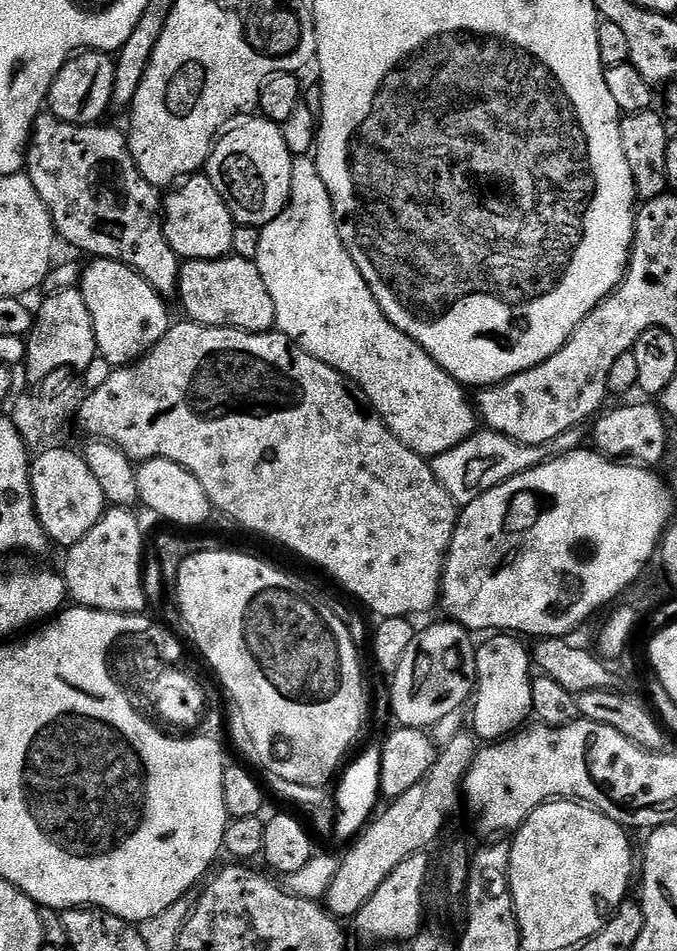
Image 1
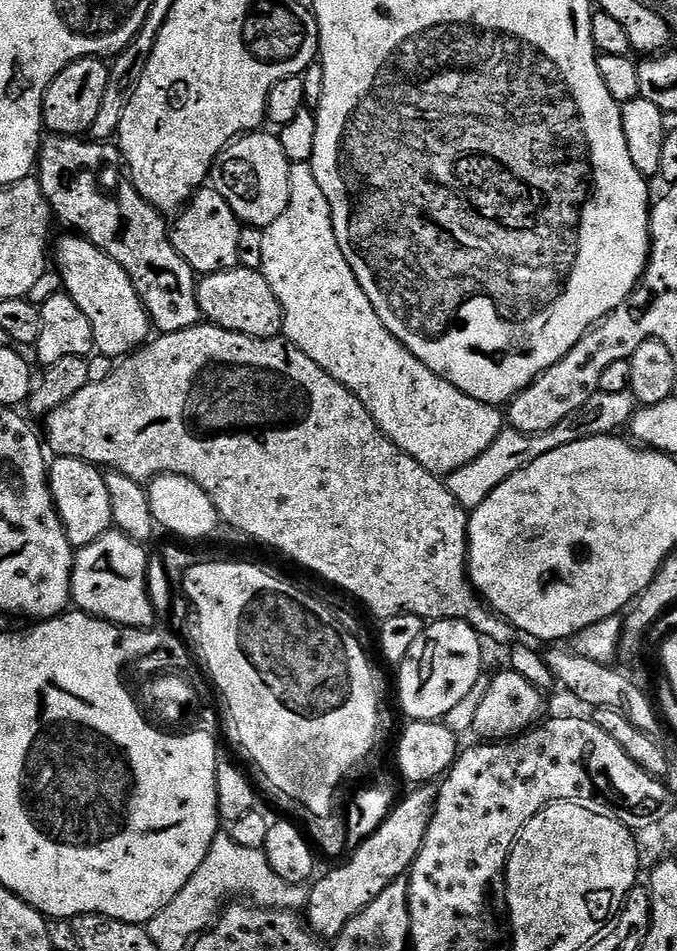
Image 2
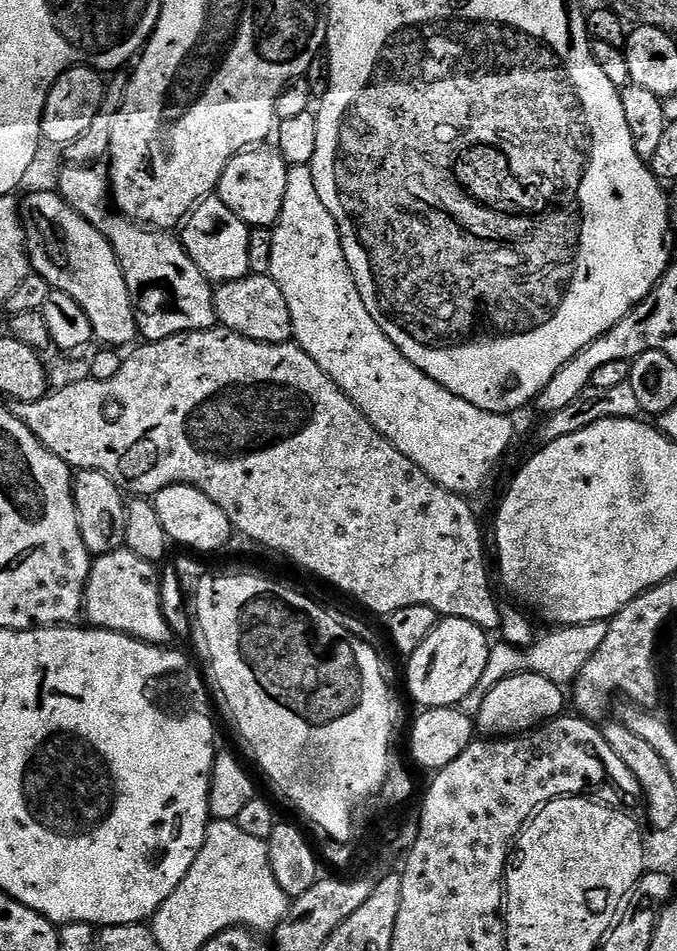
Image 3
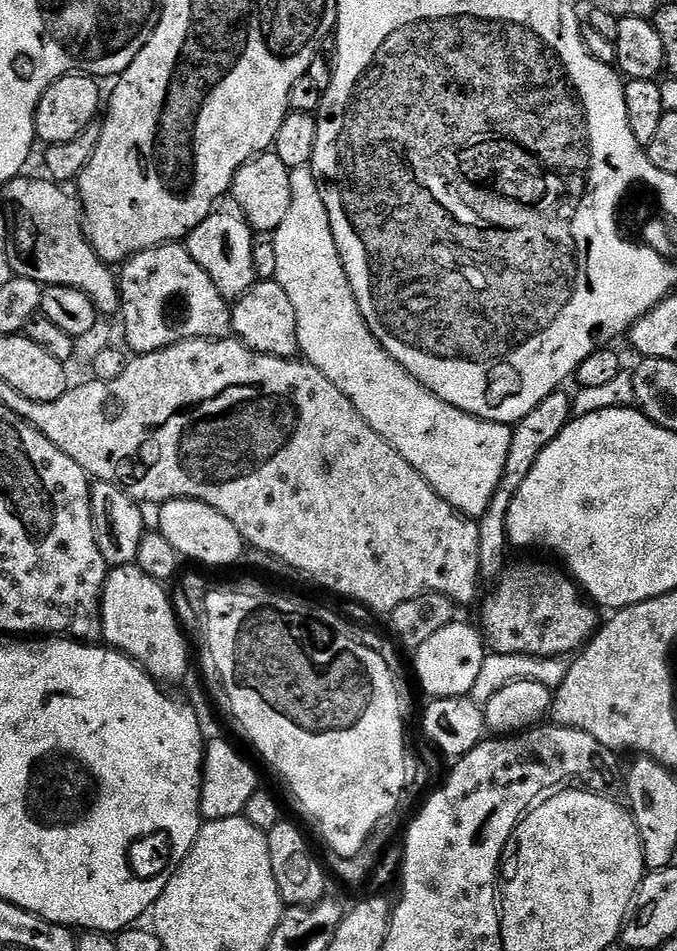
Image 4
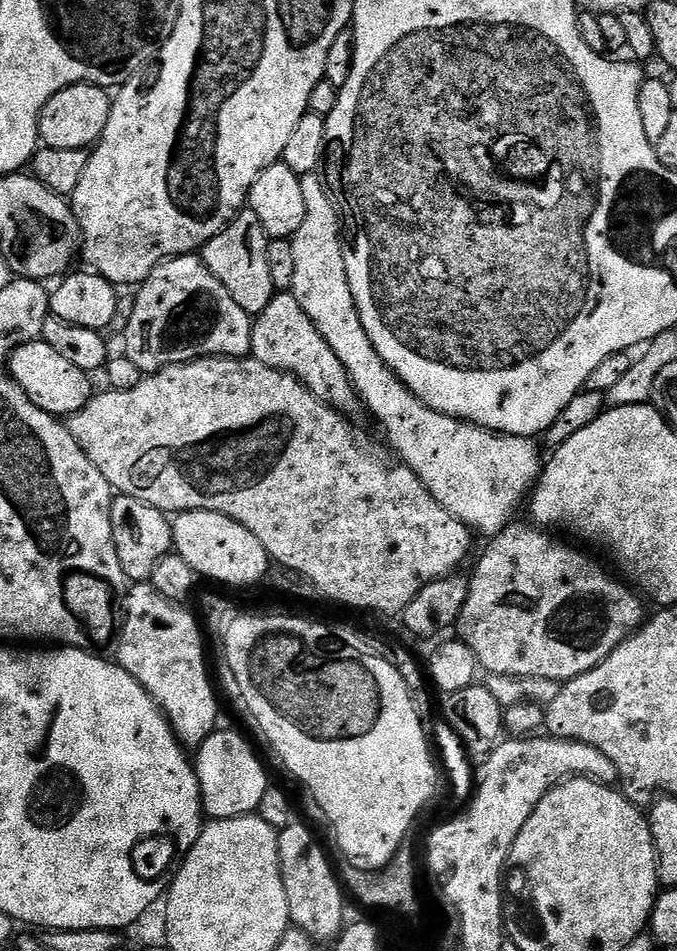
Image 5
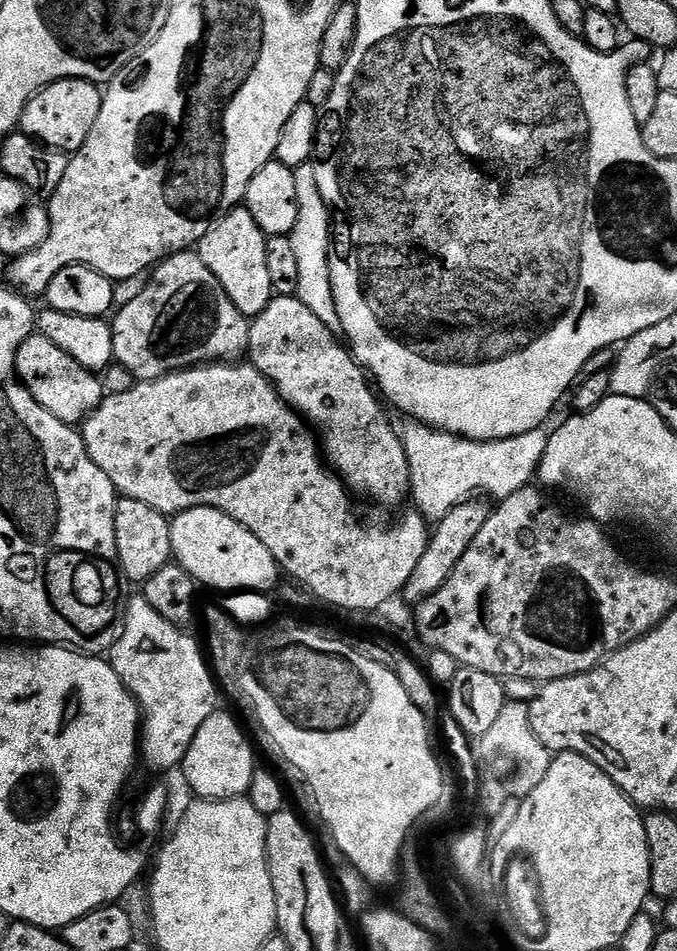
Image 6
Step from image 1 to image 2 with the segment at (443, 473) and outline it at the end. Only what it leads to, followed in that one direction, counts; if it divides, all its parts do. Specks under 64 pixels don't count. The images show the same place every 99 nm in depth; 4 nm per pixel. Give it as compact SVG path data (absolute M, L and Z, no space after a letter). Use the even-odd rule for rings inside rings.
M598 390L590 398L586 398L586 403L579 410L574 410L574 414L566 414L566 418L558 422L558 426L550 426L550 430L542 434L526 434L519 432L517 428L505 427L504 431L498 434L498 438L490 442L488 449L482 450L482 454L474 458L474 462L454 470L446 477L450 494L454 494L456 501L469 510L482 506L482 502L486 502L491 492L498 486L502 486L506 478L530 466L530 462L542 458L542 454L550 450L558 450L558 446L566 446L570 442L578 442L582 438L610 436L627 429L630 418L636 413L637 407L631 390L622 394L606 394Z

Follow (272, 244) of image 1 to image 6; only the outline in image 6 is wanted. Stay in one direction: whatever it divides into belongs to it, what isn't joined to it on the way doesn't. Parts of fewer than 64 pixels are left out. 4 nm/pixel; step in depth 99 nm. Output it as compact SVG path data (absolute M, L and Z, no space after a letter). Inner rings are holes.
M309 162L295 169L296 185L298 186L298 222L290 237L294 246L294 255L298 257L298 290L296 295L301 302L318 317L331 332L340 332L338 306L334 302L334 290L330 282L330 262L328 253L334 240L334 228L328 225L330 209L318 190L316 164ZM404 422L408 424L399 425L398 431L400 433L400 441L406 450L406 462L410 466L410 482L412 483L412 490L410 493L410 500L415 511L419 512L425 520L429 522L439 522L442 518L446 518L446 514L450 514L450 510L454 510L454 506L458 506L462 502L473 499L477 494L484 498L493 498L497 501L505 500L510 494L514 494L518 490L529 487L533 483L534 477L539 473L540 463L542 462L542 454L546 454L546 446L548 445L549 433L543 427L530 430L526 434L518 434L511 436L505 440L467 440L461 436L451 436L448 432L438 432L435 428L429 428L428 425L419 422Z

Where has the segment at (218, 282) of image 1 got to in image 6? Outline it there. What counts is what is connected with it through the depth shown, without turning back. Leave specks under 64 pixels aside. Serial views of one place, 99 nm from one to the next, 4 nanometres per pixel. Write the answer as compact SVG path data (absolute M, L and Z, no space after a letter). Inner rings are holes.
M276 296L268 303L266 310L262 310L262 314L258 314L251 321L247 355L250 357L250 363L275 386L288 407L300 413L318 433L322 455L331 471L335 472L357 497L369 496L384 508L396 508L403 500L409 499L412 490L410 466L406 462L406 450L400 441L400 433L394 424L392 428L387 414L380 409L381 401L364 369L353 360L351 351L341 341L340 345L336 339L337 333L331 332L326 322L321 322L301 302L299 296Z

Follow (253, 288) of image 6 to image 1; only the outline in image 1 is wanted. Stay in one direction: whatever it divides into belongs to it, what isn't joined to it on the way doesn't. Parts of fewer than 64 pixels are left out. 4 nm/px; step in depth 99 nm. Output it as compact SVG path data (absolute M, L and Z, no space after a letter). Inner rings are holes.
M193 174L179 186L173 187L168 194L162 200L164 236L181 261L222 260L232 252L234 230L238 225L226 202L222 202L222 194L214 190L207 175Z

